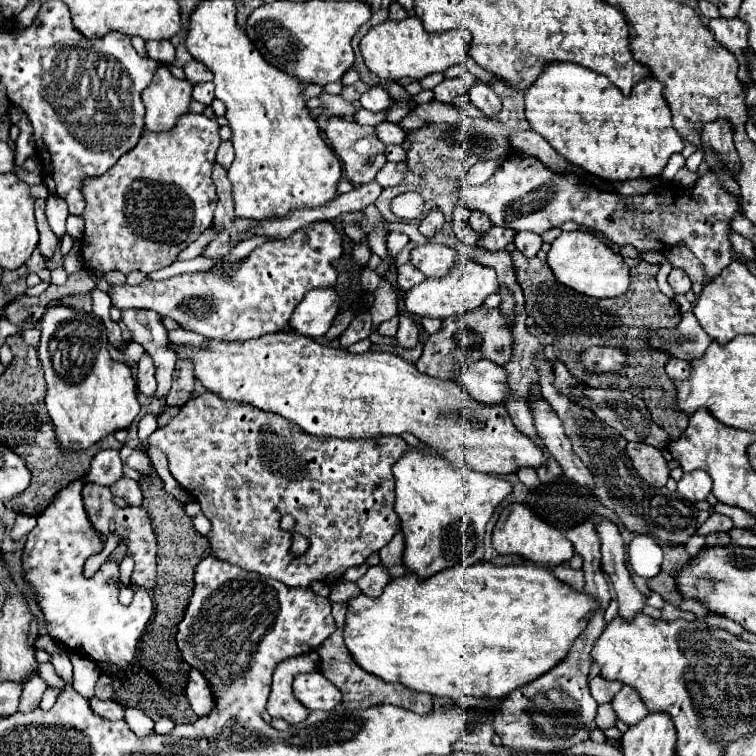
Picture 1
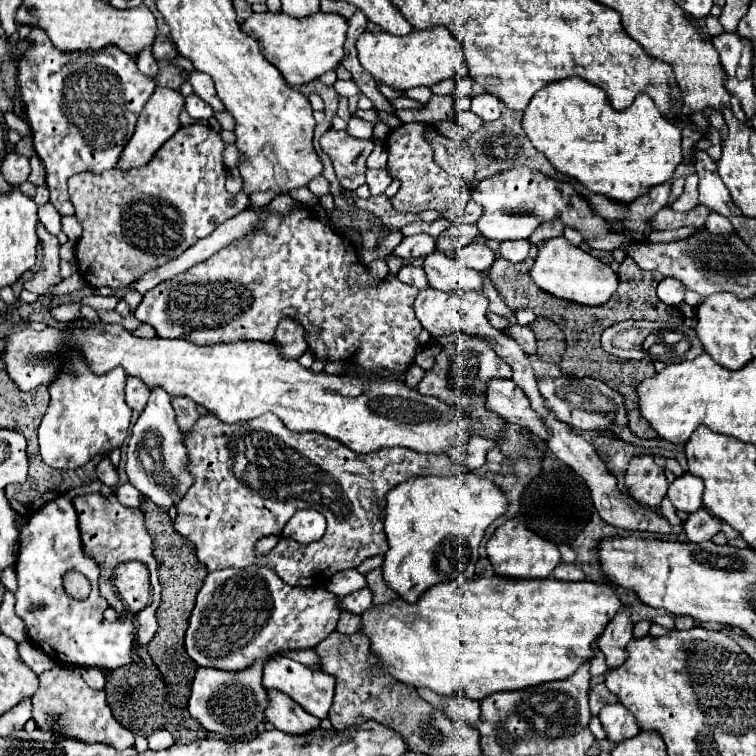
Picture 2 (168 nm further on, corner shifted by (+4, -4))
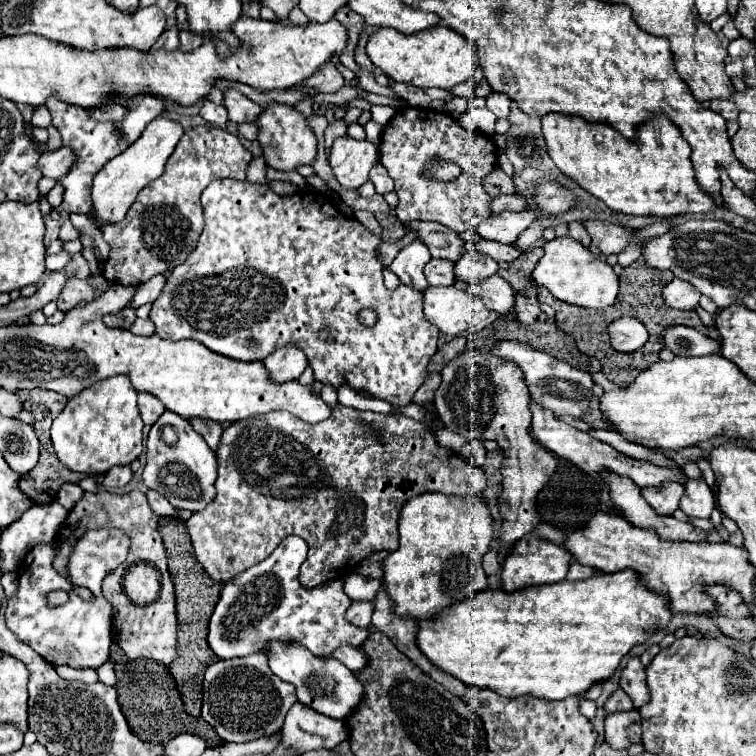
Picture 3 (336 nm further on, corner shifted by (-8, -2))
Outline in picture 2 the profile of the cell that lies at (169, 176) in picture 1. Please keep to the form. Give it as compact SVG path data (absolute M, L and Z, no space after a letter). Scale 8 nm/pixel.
M194 123L188 127L180 127L154 155L154 159L136 171L128 171L128 175L120 175L120 171L110 169L100 175L96 173L80 173L68 181L70 199L76 209L76 219L82 223L84 233L76 247L78 271L84 281L92 287L112 287L118 289L128 285L172 259L176 259L182 251L192 247L198 239L208 237L220 223L230 217L236 217L250 205L248 195L232 195L226 191L226 165L222 159L224 143L220 135L202 123Z

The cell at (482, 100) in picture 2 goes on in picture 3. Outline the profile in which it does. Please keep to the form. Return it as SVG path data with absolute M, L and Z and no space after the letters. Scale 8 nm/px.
M492 91L488 97L486 97L486 109L490 109L496 117L508 117L510 115L510 97L504 95L504 93L496 93Z

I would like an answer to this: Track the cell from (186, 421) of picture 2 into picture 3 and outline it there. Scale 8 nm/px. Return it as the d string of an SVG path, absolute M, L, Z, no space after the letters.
M194 417L190 421L190 425L194 427L194 431L198 431L204 437L204 441L208 443L208 447L216 451L218 441L220 441L220 435L222 435L222 425L216 423L216 421L204 421L200 417Z

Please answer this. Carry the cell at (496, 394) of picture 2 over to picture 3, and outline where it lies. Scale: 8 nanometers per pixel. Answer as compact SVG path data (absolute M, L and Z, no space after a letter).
M530 399L530 411L532 411L532 437L536 441L540 441L546 449L550 449L554 455L558 457L564 457L568 461L572 461L574 465L578 465L580 469L584 469L586 473L594 473L594 471L600 471L600 469L608 469L608 471L614 471L622 477L628 477L632 479L638 487L646 487L646 485L660 485L660 483L666 483L666 481L680 481L684 483L686 477L682 471L670 471L670 469L662 469L658 465L652 465L648 461L638 461L638 459L632 459L620 451L616 451L614 447L610 447L608 443L602 443L594 437L590 437L586 431L580 431L576 427L570 427L568 423L564 423L562 419L558 419L550 409L544 409L540 407L540 403L532 401Z

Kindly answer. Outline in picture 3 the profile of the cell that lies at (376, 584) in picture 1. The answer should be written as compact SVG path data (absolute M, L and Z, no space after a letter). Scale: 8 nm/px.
M356 601L350 605L348 613L346 613L346 619L358 627L368 627L370 625L370 619L372 619L372 605L374 601Z

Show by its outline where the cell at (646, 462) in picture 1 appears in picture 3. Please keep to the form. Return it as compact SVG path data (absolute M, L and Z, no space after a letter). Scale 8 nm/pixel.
M672 481L670 485L642 489L642 497L646 499L646 503L660 515L672 515L678 509L678 501L682 493L684 493L684 485L676 485L676 481Z

